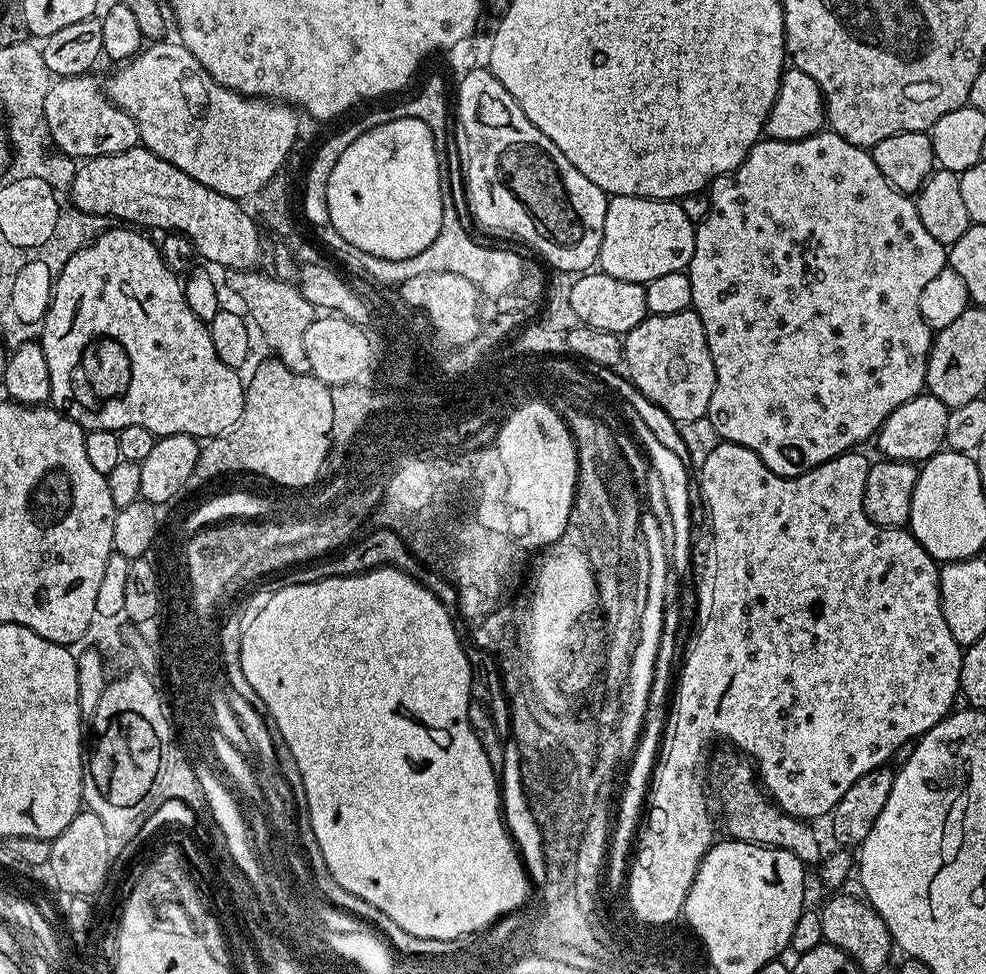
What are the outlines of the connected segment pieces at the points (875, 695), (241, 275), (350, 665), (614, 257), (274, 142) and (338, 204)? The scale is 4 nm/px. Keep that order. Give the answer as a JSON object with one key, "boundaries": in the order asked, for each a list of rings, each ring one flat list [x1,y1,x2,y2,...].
{"boundaries":[[[727,442,717,443,714,450,710,450,710,458,706,458,698,466,698,479,701,486,702,498,707,508,707,520,716,521,716,531,712,533,710,539,710,548,716,551,714,563,717,566,719,583,716,584,715,591,715,608,712,608,712,618,708,620,707,628,704,628,704,636,700,638,700,644,694,644,696,652,691,652,689,655,683,657,684,669,679,669,678,678,680,674,680,685,678,683,674,688,674,695,670,700,670,707,668,710,668,717,665,722,665,730,663,736,662,750,656,756,656,763,653,766,650,787,647,791,646,799,646,815,642,820,642,827,638,832,638,839,634,844,634,854,640,858,650,858,655,862,656,866,642,866,641,862,633,859,627,869,626,881,626,895,631,911,638,911,639,916,644,916,645,920,652,921,666,921,671,916,680,917,684,910,684,903,688,897,690,886,696,877,696,871,700,865,700,861,704,859,708,849,714,843,712,837,712,824,708,821,708,800,704,797,704,780,700,777,700,763,703,762,704,747,717,736,720,740,729,740,733,744,733,749,739,750,745,757,751,758,758,765,758,780,762,785,763,791,770,797,772,803,776,804,787,816,799,817,801,820,811,822,817,816,826,816,831,813,832,807,842,798,842,794,846,794,846,790,850,790,850,786,854,786,854,782,858,782,858,778,862,778,862,774,870,774,870,770,875,768,883,768,894,757,898,746,904,742,917,741,925,732,937,724,938,721,943,720,945,716,952,712,952,703,957,692,960,691,960,661,962,659,962,646,954,638,954,634,950,634,950,626,946,626,946,618,942,614,942,606,940,605,940,568,937,561,933,560,929,552,924,549,920,543,913,538,911,531,904,528,882,528,879,524,875,524,873,520,866,514,864,509,864,491,866,490,866,478,868,477,868,469,870,467,870,460,860,453,860,450,853,450,844,452,840,456,835,456,832,460,822,462,816,468,810,468,803,472,801,476,779,476,769,470,758,458,758,454,754,454,750,450,746,450,737,444,730,444]],[[237,269,231,271,227,276,229,288,240,298,248,310,249,321,260,330,265,342,274,350,273,355,288,368,299,369,304,364,304,334,310,322,315,320,316,309,304,298,297,285,284,282,274,276,264,274,257,269]],[[374,568,358,576,325,575,325,580,313,584,288,584,280,588,264,605,255,609,253,621,246,626,242,636,241,664,246,682,254,690,257,701,266,709,275,731,282,734,286,746,294,750,316,748,316,764,301,762,298,774,302,774,302,786,306,790,308,817,312,833,326,858,326,866,338,886,358,894,370,906,390,914,402,930,418,938,452,940,460,935,482,931,492,927,501,917,515,913,528,896,530,879,522,870,517,847,505,827,502,815,501,785,491,769,490,761,475,737,467,718,467,707,472,703,469,653,456,633,449,605,443,604,426,586,408,576,399,568]],[[613,196,606,210,598,268,619,280,647,286,654,278,662,278,662,274,685,271,692,261,695,241,696,224,686,218,686,210,679,202]],[[152,42,106,80,106,95,138,126,140,144,190,174,194,182,243,201,266,186,288,163,300,120,295,107,263,98,245,99,214,82,179,42]],[[398,117,384,125,374,126,342,150,327,183,326,201,330,227,350,246,366,250,378,258,410,258,422,254,436,238,442,226,442,170,438,166,436,139,426,122,417,117]]]}

